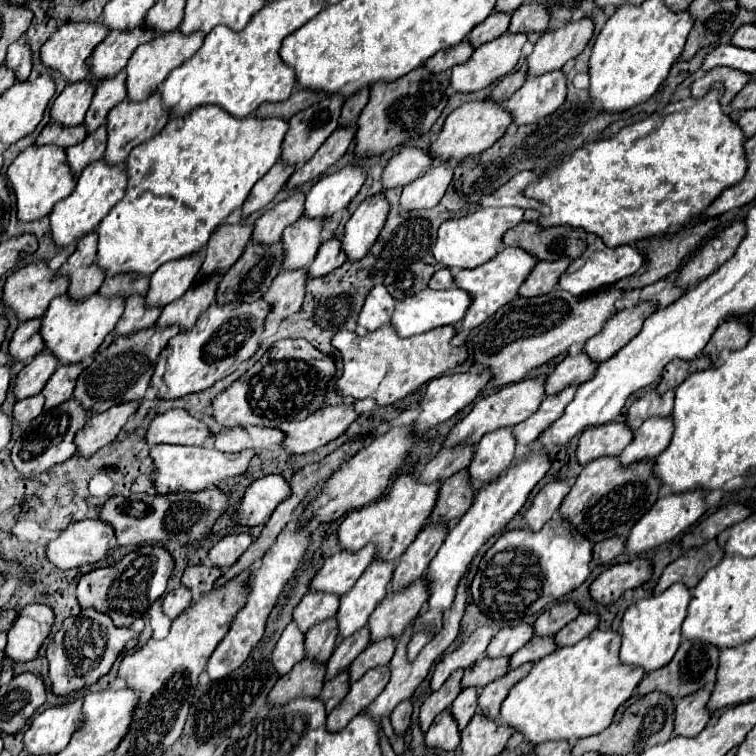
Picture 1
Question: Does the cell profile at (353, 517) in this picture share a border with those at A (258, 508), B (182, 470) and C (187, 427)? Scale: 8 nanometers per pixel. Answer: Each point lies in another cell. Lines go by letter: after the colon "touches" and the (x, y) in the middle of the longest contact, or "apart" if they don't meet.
A: apart
B: apart
C: apart

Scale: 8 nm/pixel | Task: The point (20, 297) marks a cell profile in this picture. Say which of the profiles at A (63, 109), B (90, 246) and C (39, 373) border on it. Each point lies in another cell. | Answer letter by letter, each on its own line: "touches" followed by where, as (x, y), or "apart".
A: apart
B: touches (64, 277)
C: apart

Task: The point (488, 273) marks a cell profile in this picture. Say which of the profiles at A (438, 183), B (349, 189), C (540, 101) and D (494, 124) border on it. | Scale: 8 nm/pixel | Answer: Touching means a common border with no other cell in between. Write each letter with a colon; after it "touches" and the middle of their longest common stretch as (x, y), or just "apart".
A: apart
B: apart
C: apart
D: apart

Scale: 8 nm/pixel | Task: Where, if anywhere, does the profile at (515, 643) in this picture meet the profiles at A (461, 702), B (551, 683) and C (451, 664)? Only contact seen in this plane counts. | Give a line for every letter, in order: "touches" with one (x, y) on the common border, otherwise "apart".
A: apart
B: apart
C: touches (488, 643)

